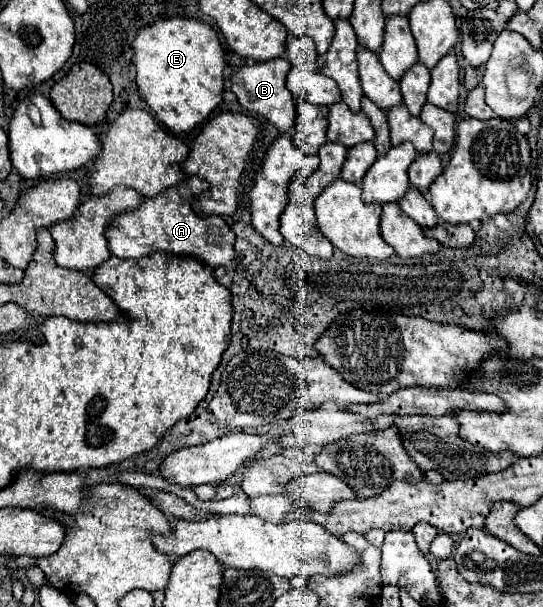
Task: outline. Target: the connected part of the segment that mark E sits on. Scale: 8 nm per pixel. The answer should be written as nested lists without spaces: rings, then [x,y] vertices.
[[[185,17],[155,21],[153,25],[141,27],[137,31],[137,37],[133,41],[133,51],[135,51],[133,63],[135,63],[135,69],[137,69],[135,83],[141,91],[141,97],[145,99],[145,103],[151,107],[151,111],[157,115],[157,119],[169,131],[181,133],[181,131],[195,129],[221,103],[225,59],[223,59],[223,47],[219,43],[219,37],[211,29],[211,25],[195,21],[195,19],[185,19]]]

